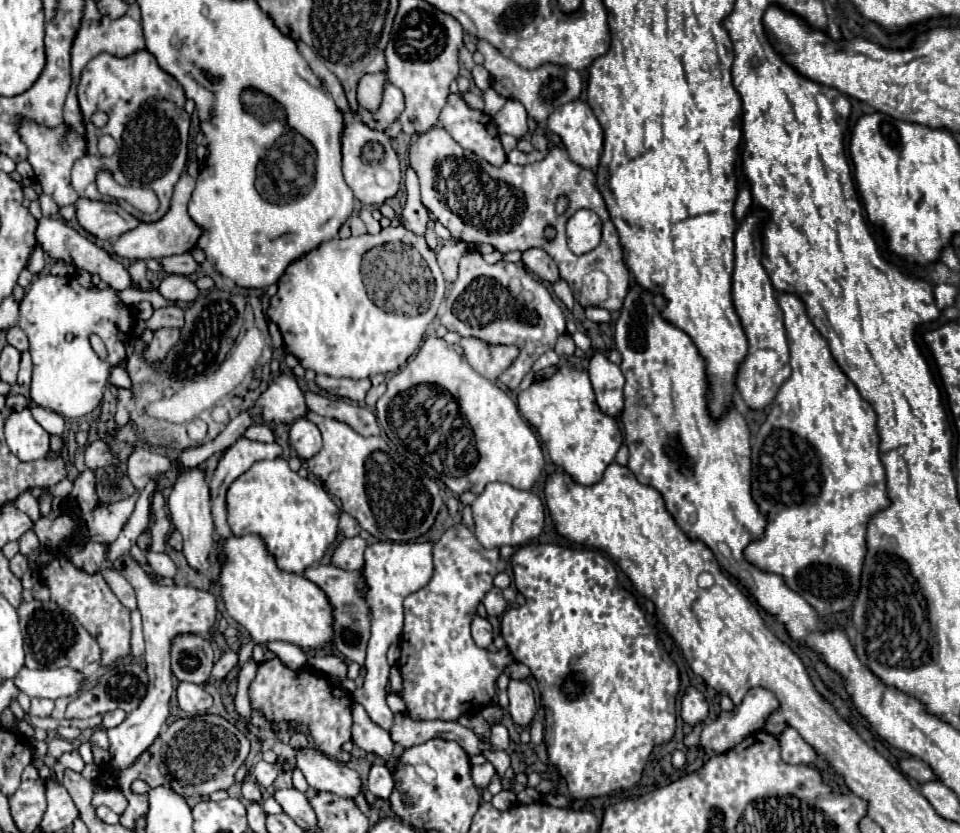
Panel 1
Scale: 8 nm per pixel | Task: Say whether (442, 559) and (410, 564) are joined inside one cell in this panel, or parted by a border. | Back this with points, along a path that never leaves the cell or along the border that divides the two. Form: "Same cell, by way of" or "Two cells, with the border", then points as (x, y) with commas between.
Two cells, with the border (399, 642), (404, 628), (403, 602), (409, 594), (417, 592), (417, 590), (420, 590), (429, 583), (434, 568), (432, 557), (434, 544)

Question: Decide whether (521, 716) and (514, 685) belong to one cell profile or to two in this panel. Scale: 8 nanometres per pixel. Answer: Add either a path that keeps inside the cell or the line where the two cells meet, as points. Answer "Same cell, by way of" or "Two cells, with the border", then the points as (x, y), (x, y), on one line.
Same cell, by way of (515, 702)

